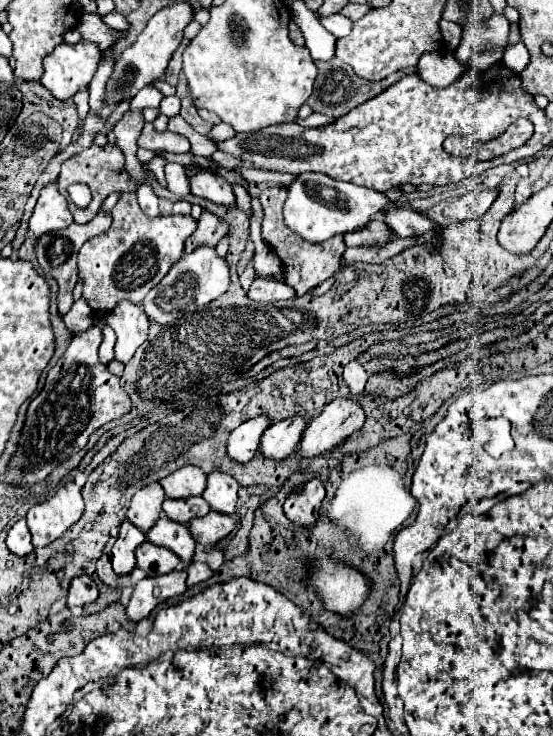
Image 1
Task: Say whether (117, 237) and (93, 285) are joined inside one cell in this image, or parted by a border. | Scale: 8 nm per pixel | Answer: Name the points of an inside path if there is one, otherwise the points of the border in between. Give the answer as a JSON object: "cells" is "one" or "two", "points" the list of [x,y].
{"cells":"one","points":[[88,268]]}

